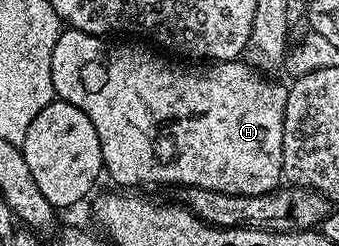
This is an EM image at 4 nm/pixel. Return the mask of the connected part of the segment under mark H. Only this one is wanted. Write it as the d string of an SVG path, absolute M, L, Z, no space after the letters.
M66 28L55 43L55 51L51 55L51 79L53 92L60 100L79 107L91 119L95 127L95 135L99 135L101 148L101 164L104 172L117 187L145 187L141 185L194 185L200 189L210 189L230 195L263 195L278 188L283 181L281 168L281 152L283 151L283 127L285 126L285 94L286 86L276 85L268 81L252 64L244 60L215 61L212 63L185 63L189 65L172 65L169 61L161 61L160 52L152 53L149 49L140 49L137 45L112 45L112 40L96 33L84 33L81 29Z

